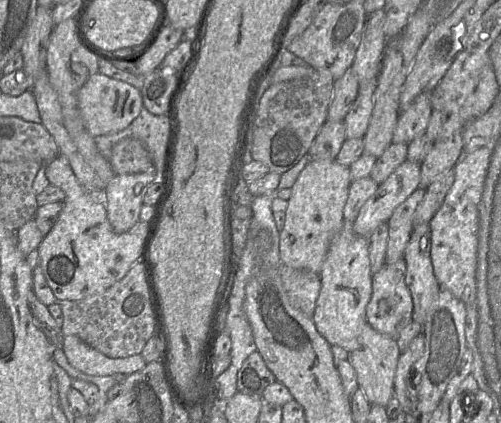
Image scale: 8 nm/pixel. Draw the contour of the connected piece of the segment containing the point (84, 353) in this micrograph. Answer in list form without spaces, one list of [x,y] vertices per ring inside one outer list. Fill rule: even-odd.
[[[67,335],[62,347],[69,363],[91,376],[130,375],[142,370],[147,363],[141,354],[123,358],[109,358],[76,335]]]

